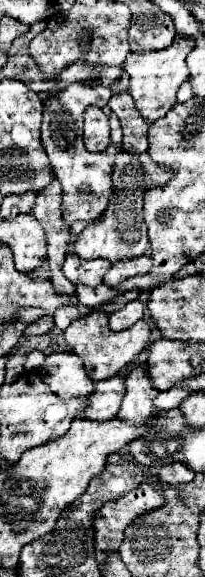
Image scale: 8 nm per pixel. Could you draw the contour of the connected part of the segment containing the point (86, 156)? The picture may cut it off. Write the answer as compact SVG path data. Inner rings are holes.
M69 84L61 92L53 94L43 102L43 124L41 124L41 144L51 160L53 172L63 186L63 222L73 224L75 220L95 220L107 208L107 202L113 194L111 172L115 164L117 144L121 150L121 124L111 122L113 136L107 150L91 154L83 146L83 112L87 106L107 106L111 92L107 86L87 86L87 84Z

